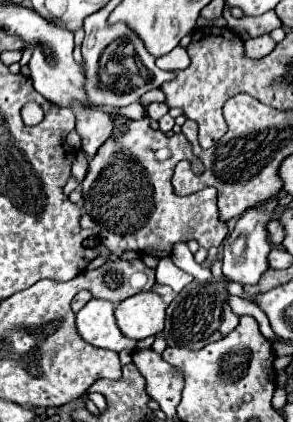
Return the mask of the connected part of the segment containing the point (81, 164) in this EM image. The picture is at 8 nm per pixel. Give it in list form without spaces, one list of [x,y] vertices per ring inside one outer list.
[[[80,149],[76,152],[76,158],[74,158],[71,173],[78,182],[81,182],[87,173],[87,169],[88,159]]]

